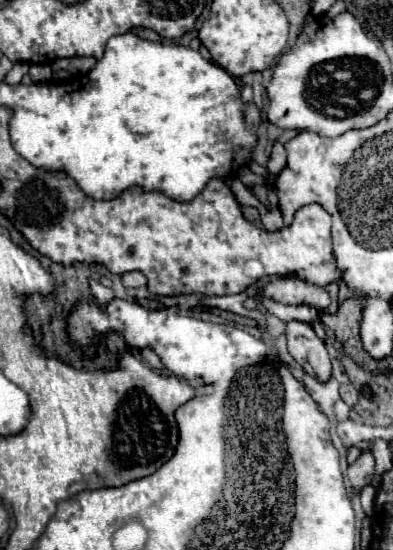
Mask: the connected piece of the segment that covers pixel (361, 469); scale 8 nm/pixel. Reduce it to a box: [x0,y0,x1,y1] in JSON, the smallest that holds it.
[348,449,374,493]

